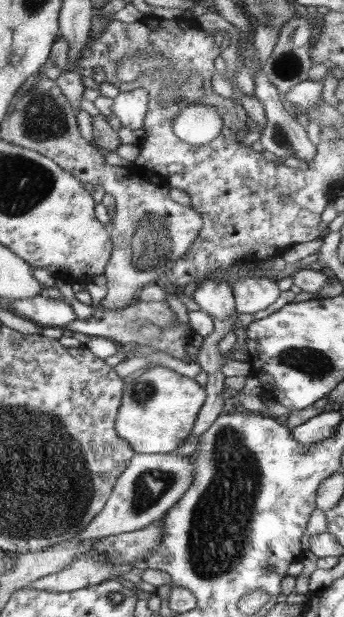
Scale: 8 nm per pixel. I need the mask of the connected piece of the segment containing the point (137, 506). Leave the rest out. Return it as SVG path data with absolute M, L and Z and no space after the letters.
M136 453L129 460L127 468L117 477L115 487L101 512L72 540L77 542L89 538L101 540L107 536L135 532L162 520L163 515L171 509L171 506L175 506L179 498L183 497L183 493L189 489L193 477L195 470L190 455Z

